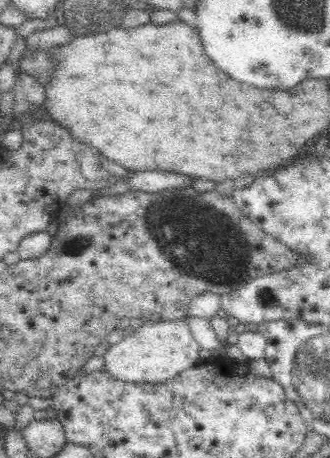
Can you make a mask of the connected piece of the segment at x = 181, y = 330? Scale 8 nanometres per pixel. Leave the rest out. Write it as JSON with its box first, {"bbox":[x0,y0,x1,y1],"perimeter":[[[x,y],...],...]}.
{"bbox":[102,318,201,384],"perimeter":[[[187,318],[144,323],[136,330],[127,331],[120,341],[110,344],[102,356],[103,371],[118,381],[159,384],[171,380],[184,369],[201,362],[200,349],[191,334]]]}

